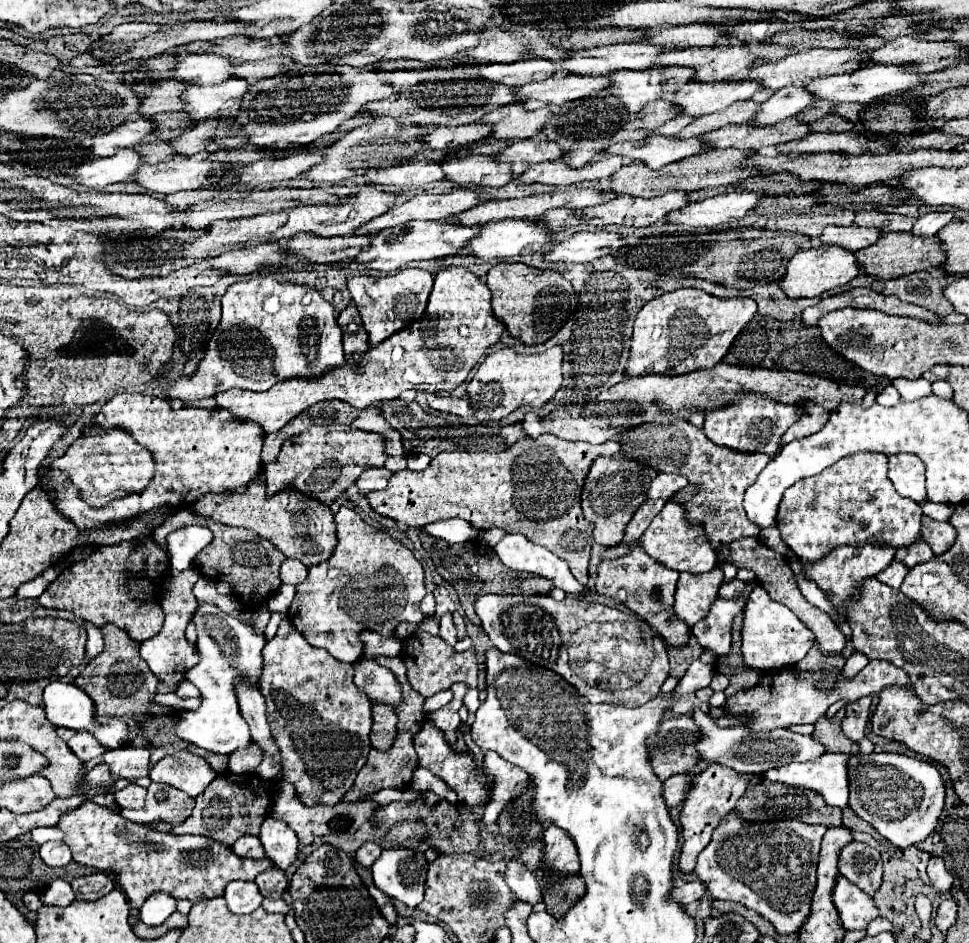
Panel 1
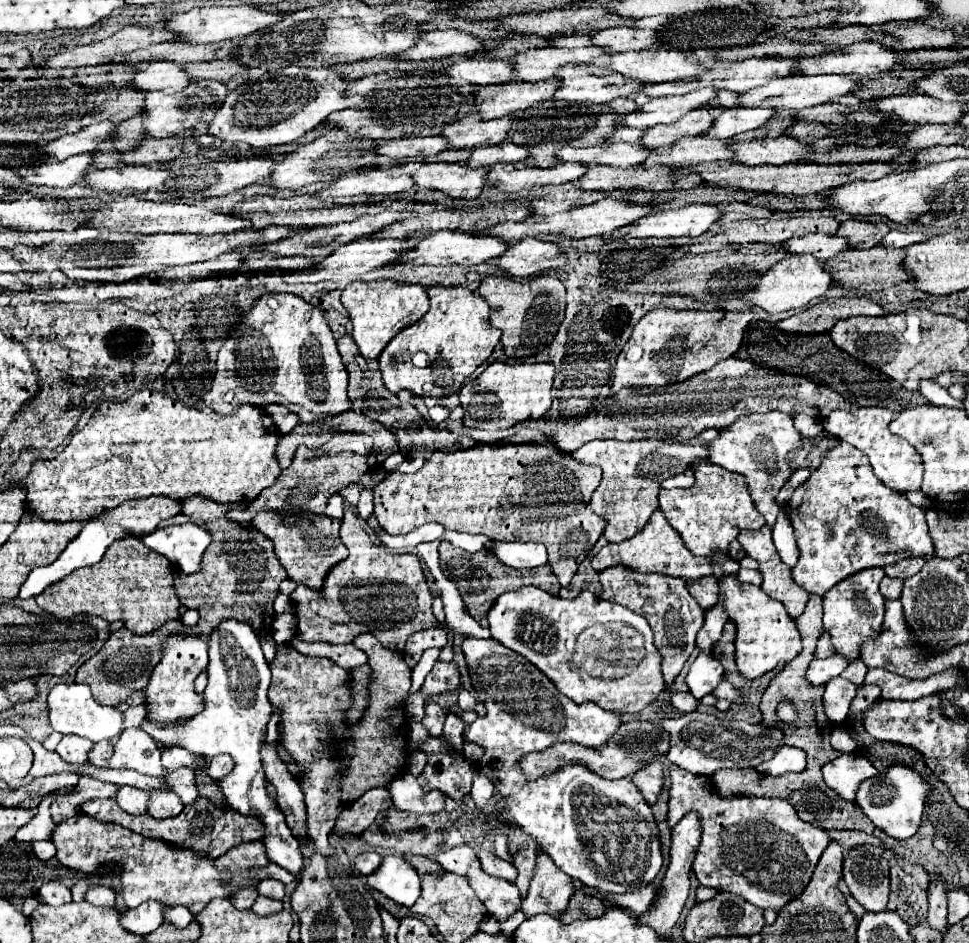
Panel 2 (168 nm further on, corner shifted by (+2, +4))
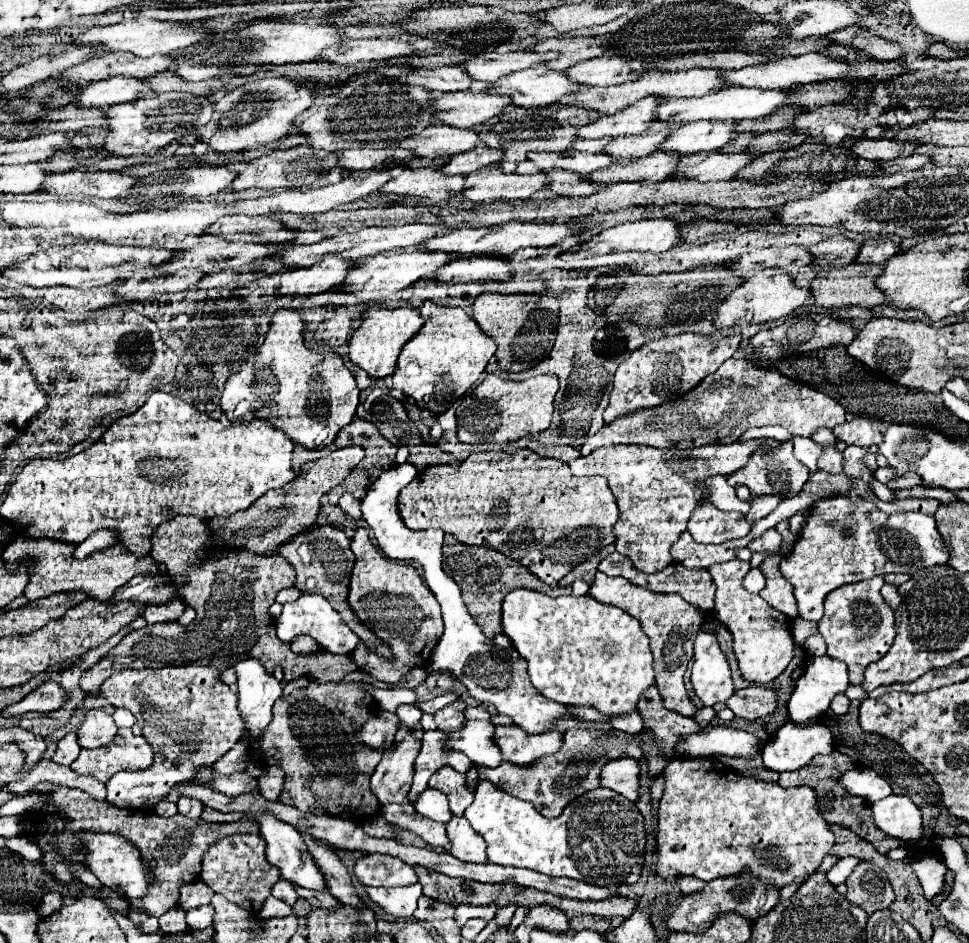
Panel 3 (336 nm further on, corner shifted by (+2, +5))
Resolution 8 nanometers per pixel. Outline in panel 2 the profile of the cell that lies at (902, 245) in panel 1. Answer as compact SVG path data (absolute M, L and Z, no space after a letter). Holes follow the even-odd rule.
M875 245L871 249L847 249L837 257L825 261L825 269L833 275L835 283L841 283L845 287L857 287L865 293L873 293L909 279L909 273L905 273L901 261L905 261L905 249L889 249L885 245Z

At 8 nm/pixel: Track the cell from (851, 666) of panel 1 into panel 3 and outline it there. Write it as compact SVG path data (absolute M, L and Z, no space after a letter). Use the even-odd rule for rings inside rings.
M837 694L831 702L831 710L839 716L839 714L845 714L849 710L849 698L845 694Z

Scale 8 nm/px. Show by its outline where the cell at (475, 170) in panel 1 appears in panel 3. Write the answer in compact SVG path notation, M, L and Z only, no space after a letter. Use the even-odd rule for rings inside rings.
M405 168L397 178L381 186L379 192L447 202L451 198L461 196L463 184L465 184L465 176L445 176L441 170L431 170L431 168L419 168L419 170Z

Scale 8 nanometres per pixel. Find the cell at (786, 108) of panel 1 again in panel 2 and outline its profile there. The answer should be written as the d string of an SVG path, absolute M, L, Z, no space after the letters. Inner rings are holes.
M745 107L745 109L725 109L725 113L721 113L715 119L715 123L707 131L707 135L717 137L717 139L735 137L739 133L763 127L775 113L777 113L777 109L765 109L765 107L757 107L757 109L749 109L749 107Z

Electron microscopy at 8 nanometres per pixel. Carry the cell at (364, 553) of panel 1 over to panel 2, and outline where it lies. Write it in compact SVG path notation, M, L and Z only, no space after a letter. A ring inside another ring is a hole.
M345 511L341 519L339 537L349 549L349 557L327 573L325 587L309 589L299 583L291 593L291 603L297 613L297 635L303 641L341 645L351 643L359 633L373 633L381 643L387 643L387 649L403 651L411 633L437 625L431 611L433 595L427 589L417 555L397 555L373 545L351 511Z

